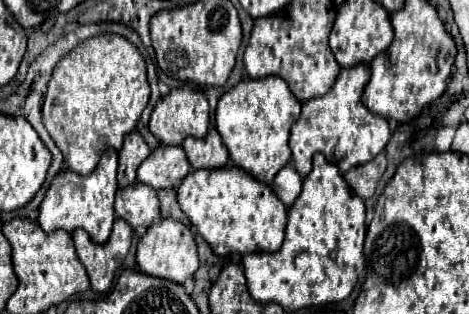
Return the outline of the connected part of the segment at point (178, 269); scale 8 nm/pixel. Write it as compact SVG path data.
M161 218L161 220L153 222L137 244L137 268L149 276L185 284L185 280L193 278L199 268L197 244L195 244L191 230L173 218Z

